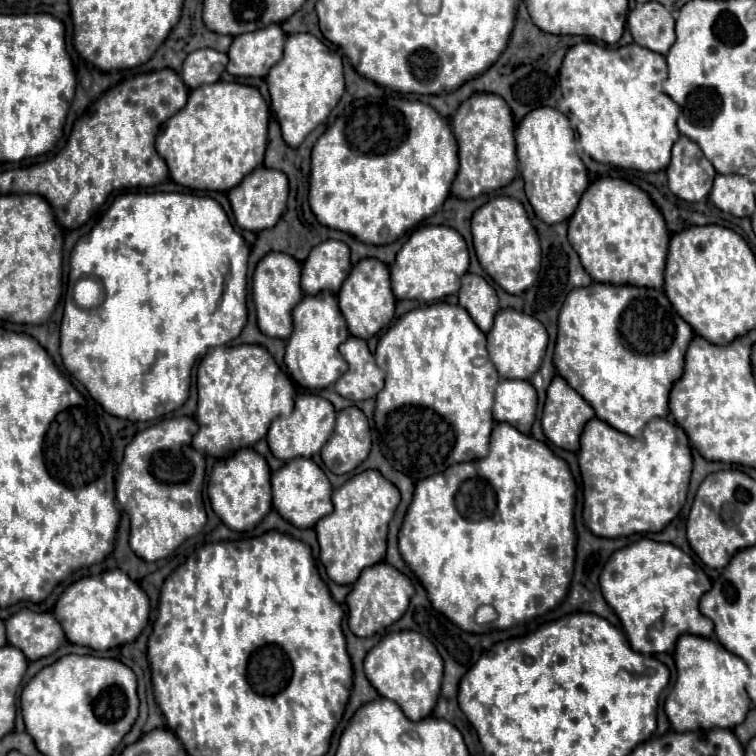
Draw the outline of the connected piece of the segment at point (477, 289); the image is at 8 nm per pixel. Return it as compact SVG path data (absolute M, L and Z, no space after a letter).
M468 272L462 278L458 298L460 298L460 306L470 312L478 328L482 332L488 332L492 328L492 318L500 310L494 288L482 276Z

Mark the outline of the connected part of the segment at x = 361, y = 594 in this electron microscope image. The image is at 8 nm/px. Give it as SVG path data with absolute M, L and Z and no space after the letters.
M378 562L376 566L368 566L362 570L360 578L354 582L350 594L346 596L348 604L348 626L356 636L372 636L392 622L396 622L408 608L410 598L414 594L414 586L406 574L390 566L388 562Z

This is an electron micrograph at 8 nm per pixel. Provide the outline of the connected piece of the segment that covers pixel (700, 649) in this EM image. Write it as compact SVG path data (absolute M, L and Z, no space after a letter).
M716 632L714 639L682 634L676 642L674 654L678 678L670 696L666 698L664 710L676 732L688 732L698 728L708 730L712 726L734 728L746 718L746 712L750 710L750 668L740 656L720 646Z

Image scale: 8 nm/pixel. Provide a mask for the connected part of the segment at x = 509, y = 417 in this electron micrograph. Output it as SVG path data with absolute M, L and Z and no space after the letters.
M502 378L496 386L496 392L494 392L492 412L494 412L494 420L508 422L516 430L528 434L532 428L534 416L536 416L536 390L534 390L534 386L528 380L506 380L506 378Z

